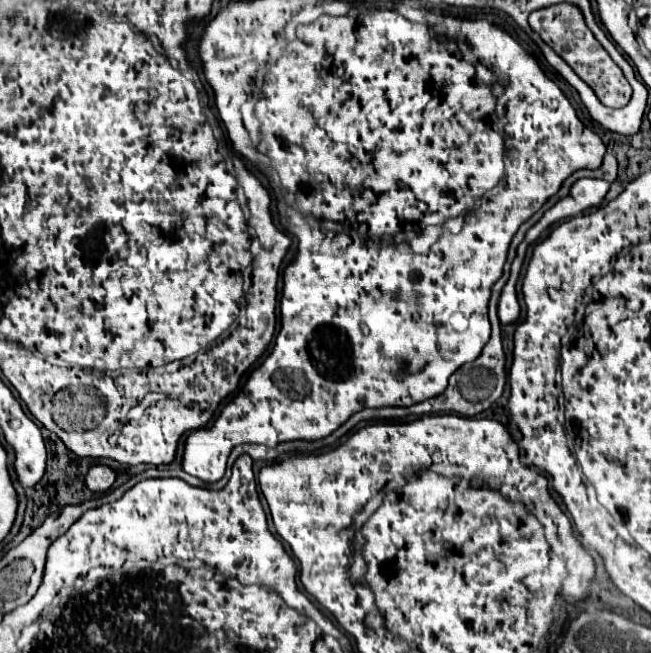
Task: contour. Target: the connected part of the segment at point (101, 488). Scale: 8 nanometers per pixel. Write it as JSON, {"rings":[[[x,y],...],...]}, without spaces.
{"rings":[[[94,465],[86,475],[86,487],[94,493],[106,493],[116,481],[116,473],[108,465]]]}

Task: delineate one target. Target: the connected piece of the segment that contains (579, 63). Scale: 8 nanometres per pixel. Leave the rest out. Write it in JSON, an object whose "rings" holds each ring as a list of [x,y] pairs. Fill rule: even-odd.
{"rings":[[[556,3],[538,11],[532,11],[528,17],[528,23],[532,31],[536,31],[546,45],[550,45],[572,69],[578,77],[584,79],[596,93],[596,97],[606,107],[624,107],[630,101],[630,83],[626,81],[622,69],[610,59],[610,55],[600,47],[600,43],[594,39],[592,31],[586,27],[582,11],[574,3]]]}

